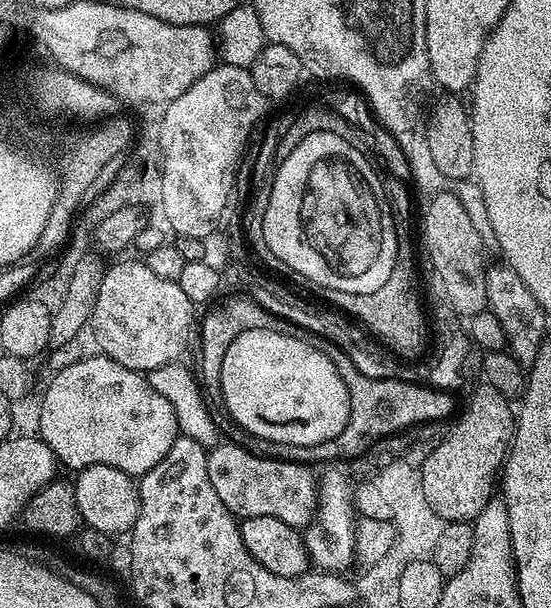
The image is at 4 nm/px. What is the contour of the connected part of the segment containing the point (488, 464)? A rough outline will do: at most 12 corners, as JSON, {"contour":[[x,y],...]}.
{"contour":[[482,382],[422,466],[442,521],[496,495],[516,427]]}

